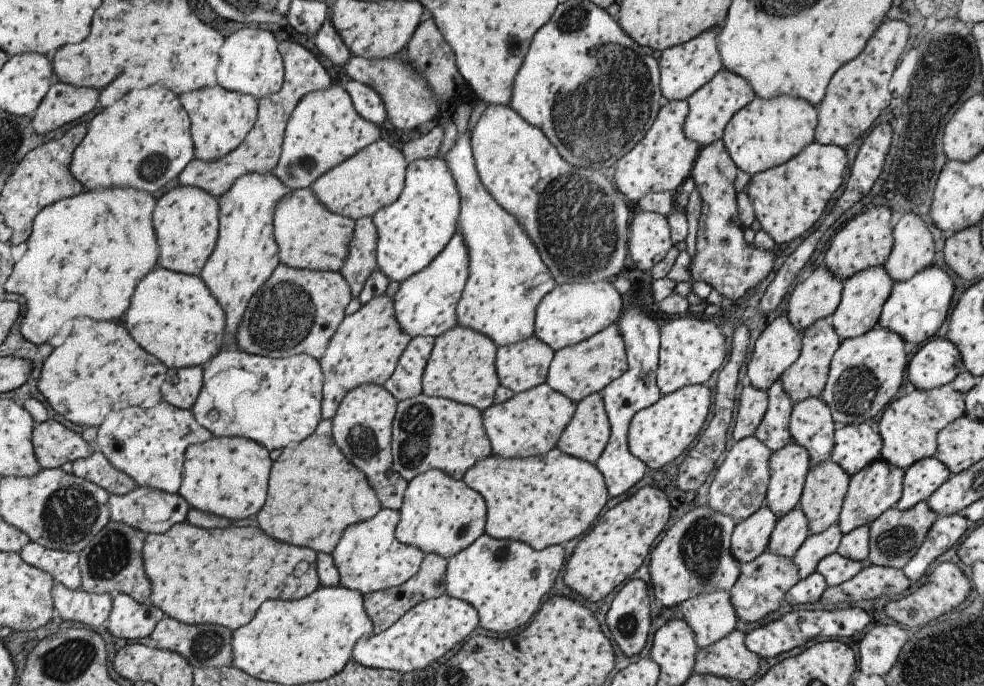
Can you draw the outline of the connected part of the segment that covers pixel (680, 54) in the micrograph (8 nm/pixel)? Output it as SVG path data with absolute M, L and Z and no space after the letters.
M720 26L699 34L696 38L681 45L662 51L659 60L659 85L664 101L687 100L699 88L710 82L714 75L723 69L722 59L717 47Z

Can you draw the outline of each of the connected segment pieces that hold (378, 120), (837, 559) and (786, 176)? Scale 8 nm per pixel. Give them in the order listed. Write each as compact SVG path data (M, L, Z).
M350 79L344 86L351 96L356 112L362 118L380 126L386 120L387 112L382 97L367 84Z
M836 552L824 557L818 563L815 572L820 573L825 578L828 587L835 587L854 578L865 564L866 562L861 563L844 558Z
M814 142L784 164L752 176L747 193L761 228L778 244L786 244L806 234L822 218L828 202L844 184L846 168L846 149Z

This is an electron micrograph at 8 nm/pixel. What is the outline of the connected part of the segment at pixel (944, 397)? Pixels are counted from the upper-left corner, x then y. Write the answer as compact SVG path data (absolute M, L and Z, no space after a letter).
M950 384L929 391L911 387L906 396L890 401L874 423L883 440L881 458L888 464L906 470L920 459L934 457L938 433L964 414L964 395L956 392Z

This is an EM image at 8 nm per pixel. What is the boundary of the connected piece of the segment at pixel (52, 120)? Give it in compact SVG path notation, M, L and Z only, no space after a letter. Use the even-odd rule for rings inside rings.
M55 79L32 114L33 130L46 134L62 128L64 124L70 124L92 112L99 104L98 99L99 92L92 87L77 87Z

